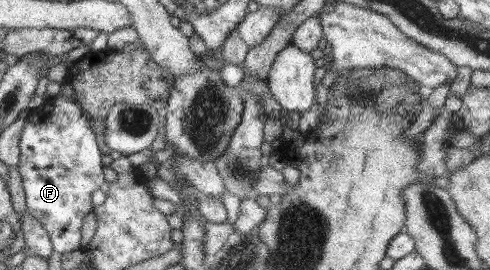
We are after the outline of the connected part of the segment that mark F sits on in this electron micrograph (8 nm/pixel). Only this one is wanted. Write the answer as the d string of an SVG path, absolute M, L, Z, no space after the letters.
M63 91L53 99L47 101L44 107L29 113L27 124L19 137L21 182L26 193L27 210L43 224L51 238L52 248L61 254L74 252L82 248L81 229L83 218L93 211L91 193L100 189L105 183L103 175L102 151L99 147L97 135L91 129L89 117L77 105L75 99Z

